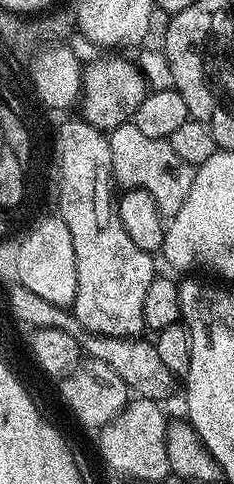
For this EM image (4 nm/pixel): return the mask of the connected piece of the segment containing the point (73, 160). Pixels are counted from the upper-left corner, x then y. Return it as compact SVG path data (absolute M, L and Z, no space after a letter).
M83 119L65 121L57 125L55 132L60 136L60 153L62 174L65 179L57 191L55 204L58 205L59 216L67 223L67 231L71 231L71 243L75 251L75 267L77 268L77 294L71 306L71 312L77 317L86 333L98 333L101 336L134 337L146 332L143 319L143 295L147 295L147 286L155 275L153 269L154 254L143 251L131 243L131 235L123 231L119 223L119 215L115 204L113 168L111 167L111 151L109 138L94 125L88 125Z

